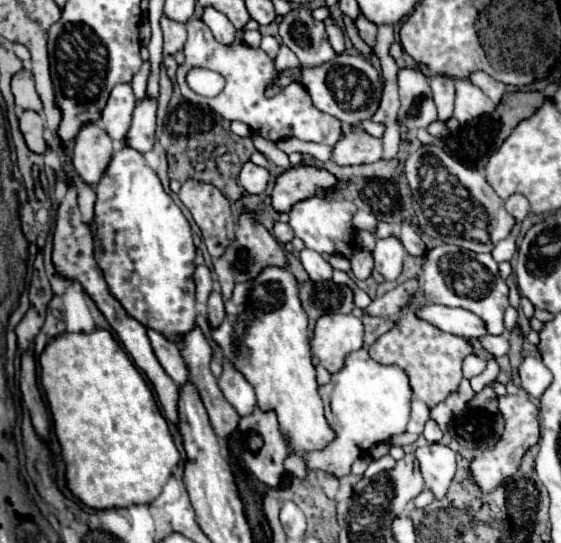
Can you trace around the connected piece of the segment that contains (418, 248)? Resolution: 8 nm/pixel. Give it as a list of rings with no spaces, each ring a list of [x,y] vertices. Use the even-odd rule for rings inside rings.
[[[409,223],[401,225],[399,239],[401,239],[401,243],[403,243],[403,247],[407,249],[409,255],[413,255],[413,257],[423,257],[425,255],[425,245],[423,245],[419,233]]]

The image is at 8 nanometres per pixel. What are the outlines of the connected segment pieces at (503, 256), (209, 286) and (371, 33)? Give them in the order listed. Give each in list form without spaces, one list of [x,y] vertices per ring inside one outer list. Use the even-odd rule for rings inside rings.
[[[515,227],[513,233],[511,233],[507,239],[503,239],[503,241],[493,249],[493,259],[495,259],[497,263],[501,263],[501,261],[511,261],[511,257],[513,257],[515,251],[517,251],[517,245],[515,245],[517,233],[519,233],[519,227]]]
[[[199,265],[195,269],[195,285],[197,285],[197,301],[207,303],[207,297],[213,291],[213,277],[207,265]]]
[[[359,13],[359,17],[357,17],[355,25],[357,25],[357,29],[359,29],[359,35],[365,39],[365,43],[367,43],[369,47],[373,47],[375,35],[377,35],[377,25],[375,25],[375,23],[369,23],[369,19],[365,19],[365,15],[361,15],[361,13]]]

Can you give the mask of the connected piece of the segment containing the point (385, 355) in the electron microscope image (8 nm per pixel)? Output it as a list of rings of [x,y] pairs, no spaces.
[[[407,303],[407,307],[409,307],[407,317],[397,321],[389,333],[381,335],[369,347],[369,355],[383,365],[399,365],[409,375],[413,397],[425,401],[429,407],[435,407],[449,393],[453,393],[457,389],[459,381],[463,379],[461,363],[467,355],[473,353],[473,349],[467,343],[467,339],[449,335],[449,333],[433,327],[431,323],[417,319],[415,317],[415,309],[419,307],[417,303]]]

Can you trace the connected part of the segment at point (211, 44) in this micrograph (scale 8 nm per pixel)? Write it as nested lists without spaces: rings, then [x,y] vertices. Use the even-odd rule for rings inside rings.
[[[189,19],[187,25],[187,43],[183,47],[185,51],[185,63],[179,65],[177,69],[177,85],[183,93],[183,97],[187,97],[193,103],[205,103],[211,109],[215,109],[221,117],[229,119],[229,121],[243,121],[247,123],[255,133],[259,133],[261,137],[269,139],[269,141],[281,141],[285,137],[297,137],[301,141],[313,141],[313,143],[323,143],[333,147],[339,137],[341,137],[341,123],[339,119],[319,111],[309,93],[297,83],[289,83],[285,89],[277,91],[275,95],[267,95],[267,87],[271,85],[271,81],[275,79],[275,67],[273,61],[265,55],[263,49],[251,49],[243,43],[237,43],[233,47],[223,45],[219,41],[215,41],[213,33],[209,31],[209,27],[201,21],[201,19]],[[191,67],[207,67],[213,69],[217,73],[221,73],[225,77],[225,89],[217,95],[217,97],[203,97],[197,95],[195,91],[189,89],[185,75]]]

